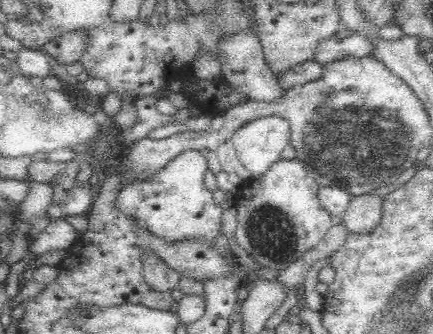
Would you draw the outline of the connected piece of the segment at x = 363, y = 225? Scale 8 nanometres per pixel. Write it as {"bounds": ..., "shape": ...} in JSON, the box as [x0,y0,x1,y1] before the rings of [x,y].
{"bounds":[344,193,383,233],"shape":[[[363,193],[351,195],[349,207],[345,211],[344,225],[348,233],[369,233],[381,221],[383,197]]]}

